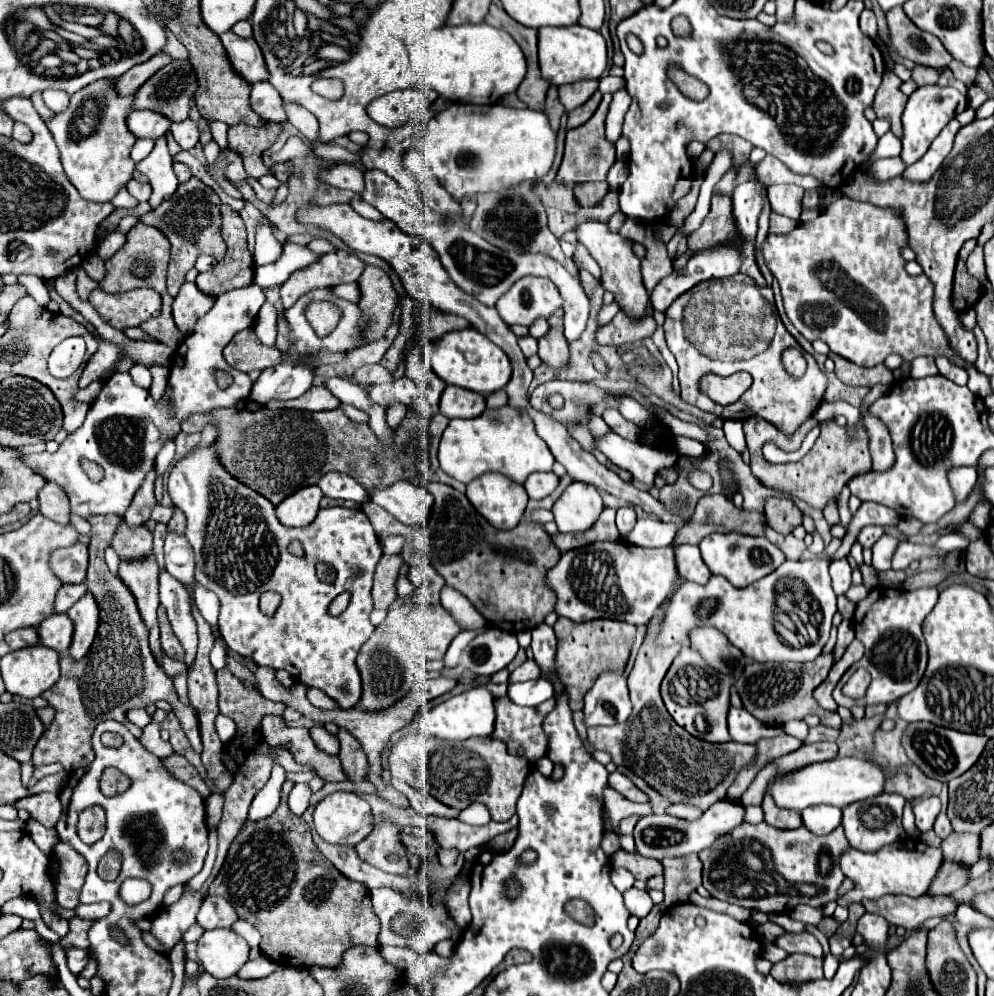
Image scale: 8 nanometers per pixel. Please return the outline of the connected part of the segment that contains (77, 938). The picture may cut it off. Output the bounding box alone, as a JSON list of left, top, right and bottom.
[61,917,93,949]

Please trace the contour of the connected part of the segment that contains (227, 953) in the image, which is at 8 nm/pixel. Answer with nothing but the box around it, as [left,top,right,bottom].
[197,929,249,979]

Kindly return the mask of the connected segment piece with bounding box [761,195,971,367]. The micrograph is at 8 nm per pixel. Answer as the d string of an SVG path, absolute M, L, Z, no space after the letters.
M841 195L835 203L831 203L823 213L819 213L819 217L815 217L813 221L807 221L807 223L799 223L793 231L785 233L785 235L775 235L775 233L769 233L767 239L763 241L761 245L761 251L763 251L763 259L771 271L771 275L779 281L779 287L781 287L781 295L783 295L783 305L785 305L785 313L789 317L789 321L797 327L797 331L809 339L809 341L815 341L815 339L821 339L829 345L829 349L845 359L849 359L851 363L855 365L863 365L863 367L871 367L871 365L877 365L877 363L883 363L887 355L891 353L899 353L905 361L913 361L915 357L921 357L921 355L931 355L935 357L937 353L943 353L947 355L953 363L957 363L959 367L971 367L969 363L965 363L961 357L957 357L955 351L951 349L945 349L947 347L947 339L945 339L945 333L941 331L941 325L937 323L935 315L933 315L933 285L927 281L925 275L919 275L919 277L911 277L907 271L905 271L905 259L901 255L901 249L907 247L907 229L905 229L905 221L901 219L901 215L891 209L891 207L875 207L871 203L861 203L861 201L853 201L845 195Z

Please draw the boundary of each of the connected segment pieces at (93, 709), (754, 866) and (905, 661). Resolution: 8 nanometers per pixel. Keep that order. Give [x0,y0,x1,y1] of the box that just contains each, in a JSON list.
[[33,515,203,771],[701,823,847,913],[833,587,939,709]]

